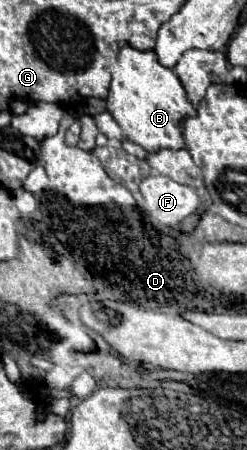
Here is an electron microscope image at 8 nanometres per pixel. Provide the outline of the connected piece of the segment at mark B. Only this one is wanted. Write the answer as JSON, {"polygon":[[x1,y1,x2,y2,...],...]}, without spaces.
{"polygon":[[121,44,115,62,111,64,111,90,107,96,107,110,117,120,123,138,139,144,147,152,161,148,183,148,181,120,195,116,195,108,187,100,185,88,179,78,159,64,157,56,149,50,137,50,129,44]]}

